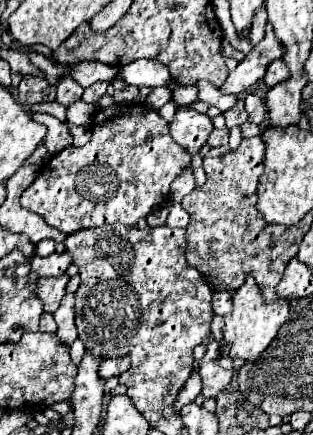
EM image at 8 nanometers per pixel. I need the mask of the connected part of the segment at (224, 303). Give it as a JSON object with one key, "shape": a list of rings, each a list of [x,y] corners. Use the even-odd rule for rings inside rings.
{"shape":[[[214,292],[212,294],[212,310],[214,314],[228,314],[232,310],[232,294],[228,292]]]}

